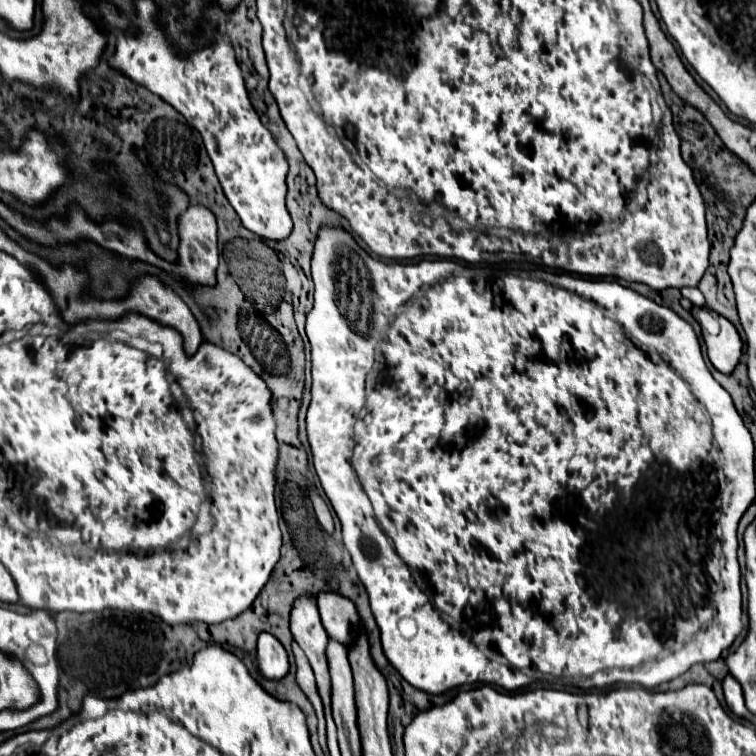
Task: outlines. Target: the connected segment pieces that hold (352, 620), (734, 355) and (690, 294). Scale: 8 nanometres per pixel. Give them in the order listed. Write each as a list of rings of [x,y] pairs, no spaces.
[[[321,591],[317,603],[319,603],[321,621],[329,637],[337,639],[343,645],[349,645],[359,629],[359,615],[351,599],[331,591]]]
[[[711,309],[707,311],[721,323],[721,333],[717,337],[703,337],[707,345],[707,357],[717,371],[731,373],[741,357],[741,347],[743,347],[741,337],[737,329],[731,325],[731,321],[727,321],[725,317],[721,317]]]
[[[683,287],[680,292],[682,297],[687,298],[693,305],[699,305],[699,307],[705,305],[705,299],[697,287]]]

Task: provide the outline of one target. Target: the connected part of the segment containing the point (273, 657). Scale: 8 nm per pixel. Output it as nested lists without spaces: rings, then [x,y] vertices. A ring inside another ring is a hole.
[[[269,633],[259,635],[257,643],[257,661],[259,661],[259,673],[265,679],[281,679],[289,671],[289,657],[283,645]]]

